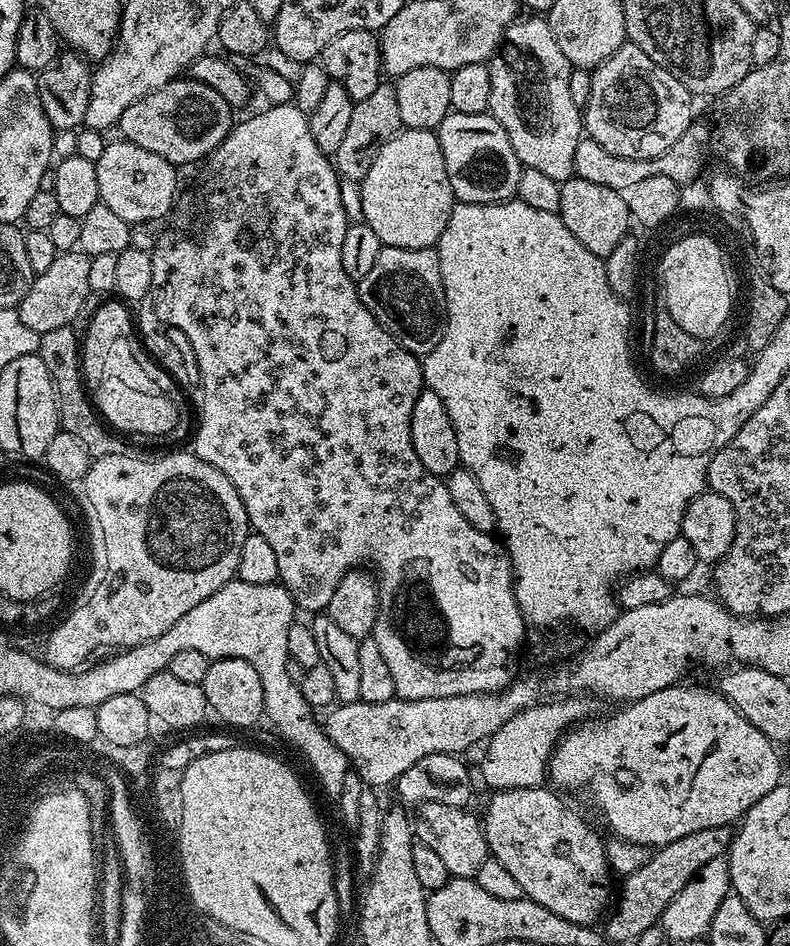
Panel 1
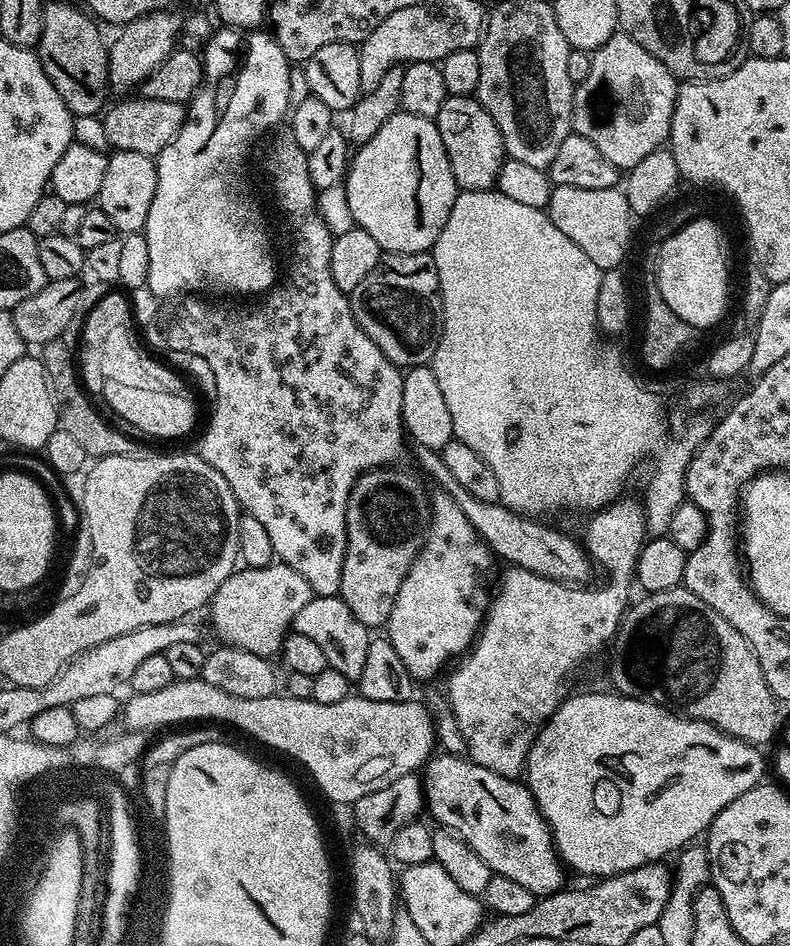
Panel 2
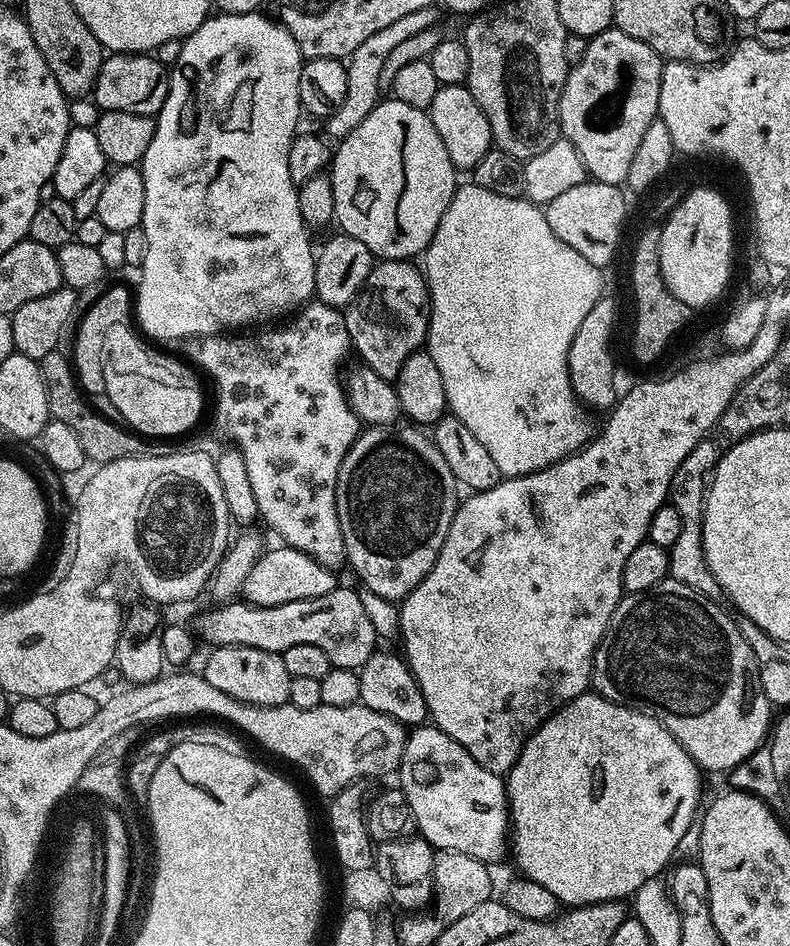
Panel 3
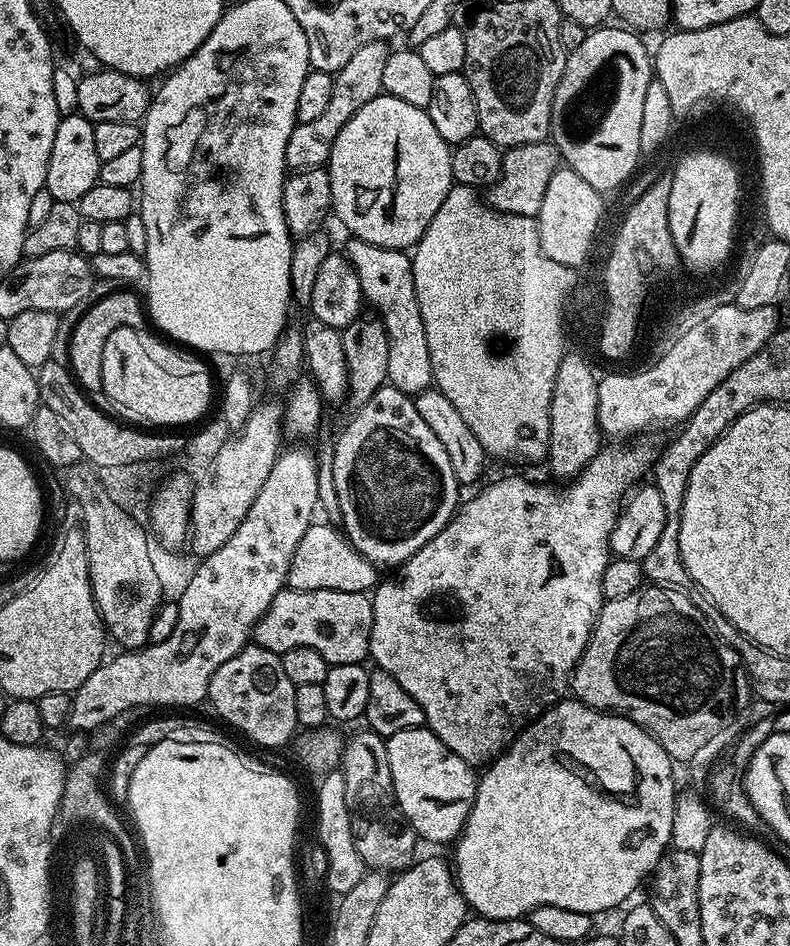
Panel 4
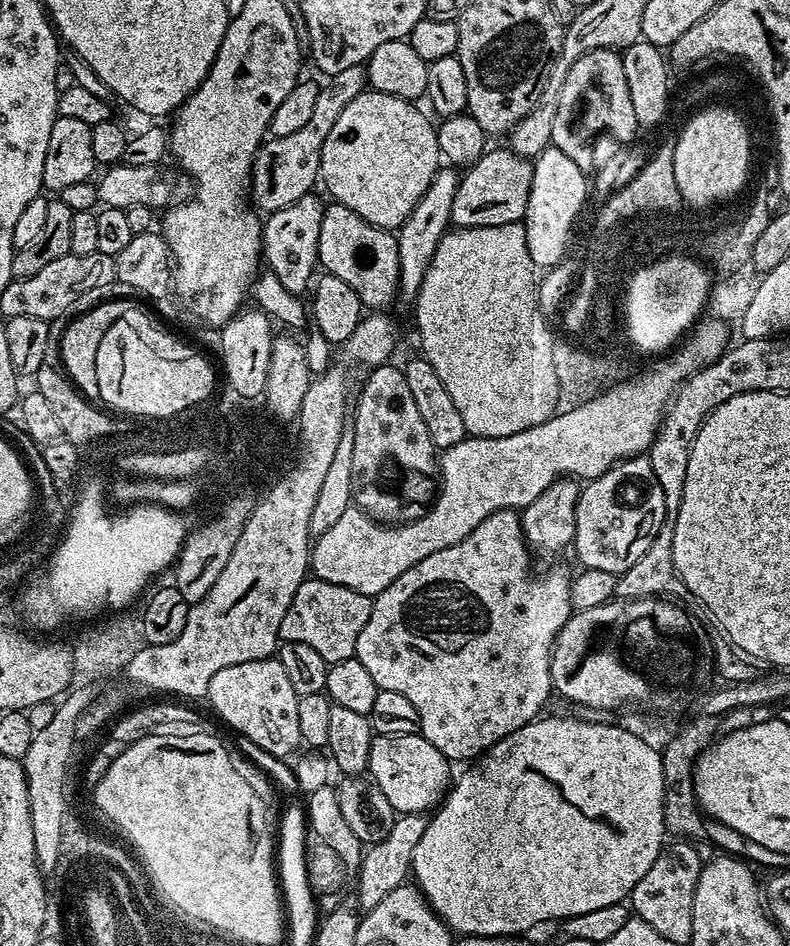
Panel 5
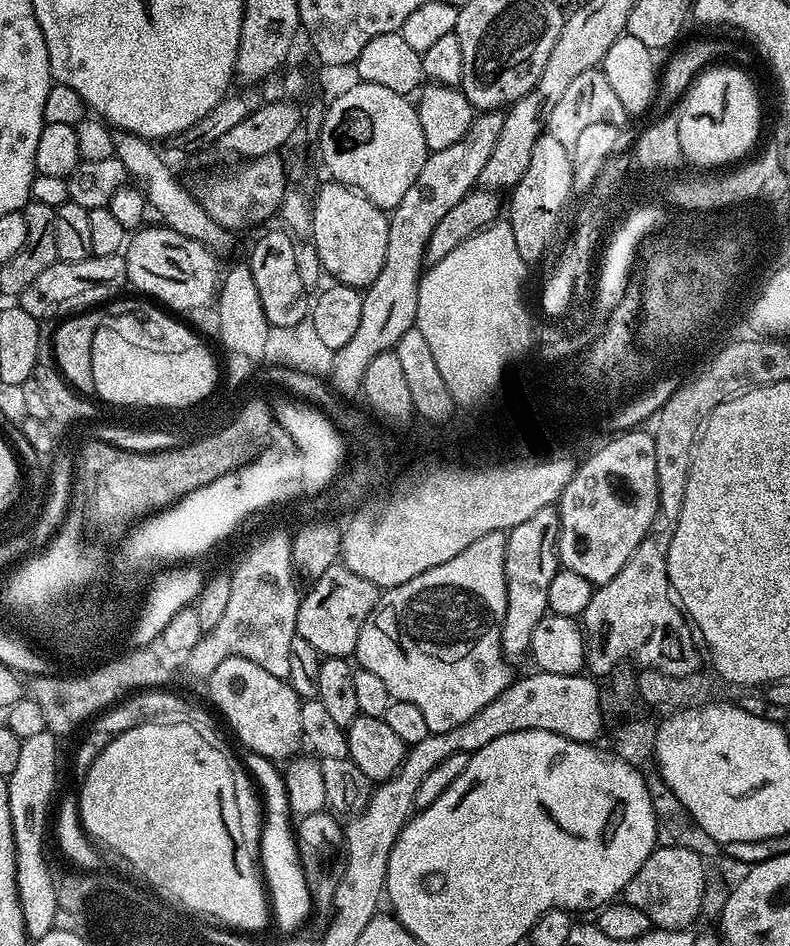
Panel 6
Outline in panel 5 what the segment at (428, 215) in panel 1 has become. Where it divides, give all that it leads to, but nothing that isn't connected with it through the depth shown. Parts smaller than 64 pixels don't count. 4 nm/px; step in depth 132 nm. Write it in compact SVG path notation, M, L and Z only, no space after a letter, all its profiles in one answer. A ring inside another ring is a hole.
M366 90L358 94L358 98L354 98L354 102L346 106L346 110L342 110L342 115L338 117L338 122L334 122L322 145L319 179L322 188L324 184L335 203L354 210L358 218L379 228L401 228L442 167L436 137L437 125L431 124L416 107L415 103L397 96Z

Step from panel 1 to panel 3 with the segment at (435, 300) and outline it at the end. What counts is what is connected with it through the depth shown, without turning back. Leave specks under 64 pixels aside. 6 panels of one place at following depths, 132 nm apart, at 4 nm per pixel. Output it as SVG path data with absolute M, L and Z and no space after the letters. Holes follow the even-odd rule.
M380 260L373 263L372 272L364 285L354 294L354 298L343 309L348 338L354 352L361 356L363 367L374 370L378 378L395 381L402 362L410 354L421 351L428 338L428 283L424 281L423 271L415 268L412 260Z

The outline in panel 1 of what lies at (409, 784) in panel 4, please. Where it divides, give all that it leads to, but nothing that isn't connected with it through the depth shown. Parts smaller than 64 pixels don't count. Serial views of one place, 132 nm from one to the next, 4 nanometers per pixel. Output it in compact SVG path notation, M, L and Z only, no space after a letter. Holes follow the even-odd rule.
M548 786L493 791L482 815L484 837L491 859L502 862L502 866L510 870L527 899L538 902L538 906L546 906L546 910L554 910L558 918L570 918L570 922L590 926L596 922L598 912L608 904L608 852L604 849L603 838L555 794Z

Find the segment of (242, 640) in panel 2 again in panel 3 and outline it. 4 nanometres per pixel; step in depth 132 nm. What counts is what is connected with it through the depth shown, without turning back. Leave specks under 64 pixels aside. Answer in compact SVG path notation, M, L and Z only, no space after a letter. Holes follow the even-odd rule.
M287 546L279 547L269 547L254 564L254 570L250 570L242 589L243 599L247 603L269 608L282 602L318 598L322 594L330 594L330 590L337 588L337 573L333 569L322 566L314 558L310 558L310 554L302 554L302 550L294 550Z

